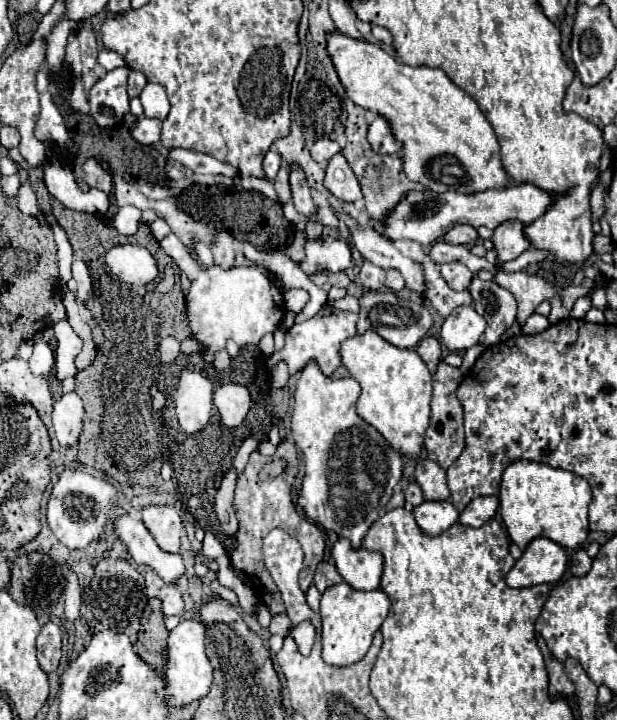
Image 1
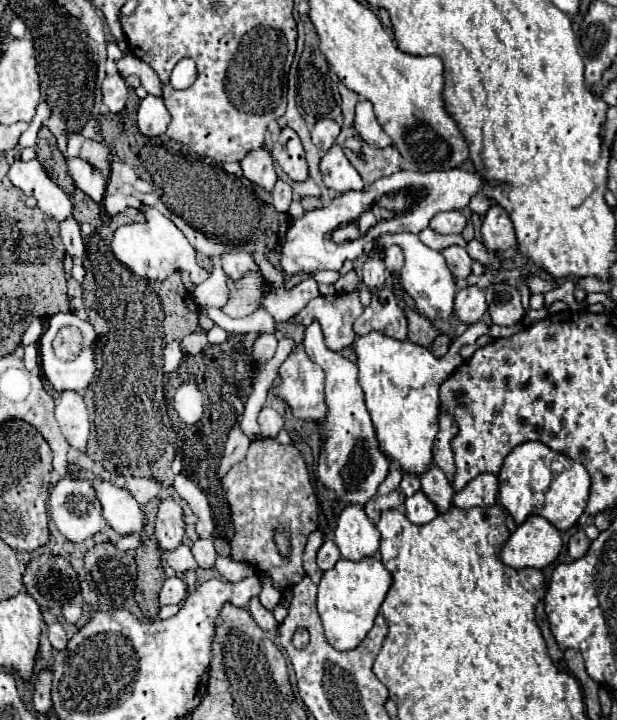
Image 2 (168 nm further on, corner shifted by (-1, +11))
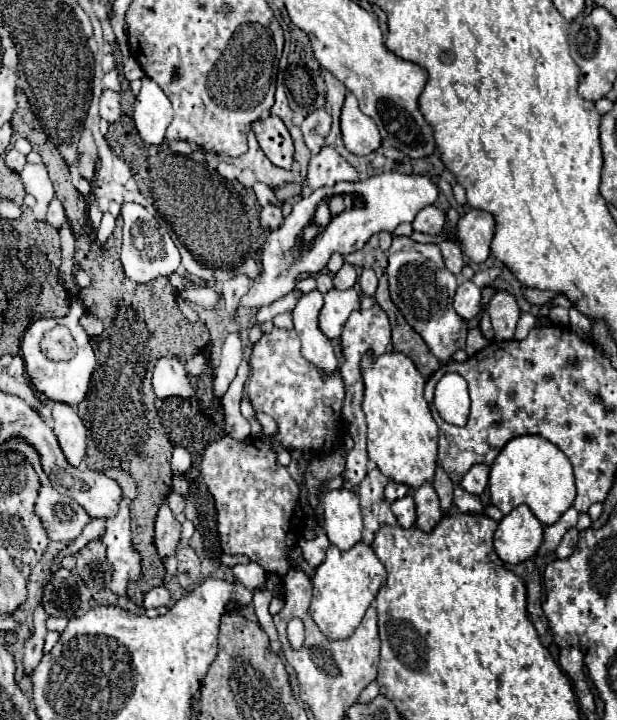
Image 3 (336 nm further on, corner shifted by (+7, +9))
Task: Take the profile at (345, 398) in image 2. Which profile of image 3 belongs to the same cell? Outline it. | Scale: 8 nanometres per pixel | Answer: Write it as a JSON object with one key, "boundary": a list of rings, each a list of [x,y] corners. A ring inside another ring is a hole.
{"boundary":[[[311,290],[301,296],[293,310],[295,330],[303,344],[303,356],[313,362],[319,370],[331,374],[339,368],[337,358],[333,354],[331,340],[321,332],[317,316],[323,306],[323,294],[319,290]]]}

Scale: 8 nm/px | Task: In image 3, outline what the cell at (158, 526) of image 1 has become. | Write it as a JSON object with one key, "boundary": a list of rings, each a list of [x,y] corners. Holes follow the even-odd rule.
{"boundary":[[[163,504],[155,520],[155,546],[161,558],[175,556],[179,546],[179,536],[181,536],[181,522],[177,522],[171,508]]]}

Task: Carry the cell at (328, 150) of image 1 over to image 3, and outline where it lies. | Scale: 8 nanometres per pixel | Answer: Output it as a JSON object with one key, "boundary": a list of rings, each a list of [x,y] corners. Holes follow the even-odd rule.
{"boundary":[[[325,108],[313,110],[301,124],[301,132],[305,136],[305,144],[311,154],[317,154],[325,146],[325,138],[331,128],[331,114]]]}

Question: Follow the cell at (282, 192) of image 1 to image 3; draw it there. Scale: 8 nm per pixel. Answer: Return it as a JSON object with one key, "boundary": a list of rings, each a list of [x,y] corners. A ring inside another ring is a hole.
{"boundary":[[[271,204],[265,206],[265,208],[261,210],[259,222],[261,222],[261,226],[267,228],[267,230],[277,230],[277,228],[281,226],[281,222],[283,222],[281,208],[279,208],[279,206],[271,206]]]}

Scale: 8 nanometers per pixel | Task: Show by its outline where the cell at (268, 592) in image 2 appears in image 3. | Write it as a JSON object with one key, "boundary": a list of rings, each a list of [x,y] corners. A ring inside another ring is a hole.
{"boundary":[[[257,562],[235,564],[235,566],[231,568],[231,572],[233,572],[233,576],[235,576],[247,590],[251,590],[251,592],[253,592],[255,588],[261,588],[261,586],[265,584],[265,578],[267,578],[263,566],[259,566]]]}

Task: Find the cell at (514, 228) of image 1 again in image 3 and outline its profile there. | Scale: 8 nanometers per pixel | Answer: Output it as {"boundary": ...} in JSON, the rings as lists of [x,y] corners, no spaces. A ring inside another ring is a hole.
{"boundary":[[[469,210],[465,212],[455,228],[455,234],[463,246],[463,252],[473,262],[485,262],[491,254],[491,238],[493,238],[493,216],[485,210]]]}

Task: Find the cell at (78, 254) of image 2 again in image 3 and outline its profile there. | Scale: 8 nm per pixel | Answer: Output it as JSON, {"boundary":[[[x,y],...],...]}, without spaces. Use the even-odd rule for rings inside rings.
{"boundary":[[[53,198],[53,200],[49,202],[49,208],[47,208],[47,222],[49,222],[51,226],[55,226],[55,228],[59,228],[59,226],[63,226],[63,224],[67,222],[63,204],[61,204],[57,198]]]}

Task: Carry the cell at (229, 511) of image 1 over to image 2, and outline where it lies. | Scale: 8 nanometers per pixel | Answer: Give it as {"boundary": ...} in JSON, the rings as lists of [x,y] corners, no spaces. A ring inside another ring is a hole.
{"boundary":[[[243,406],[237,408],[237,424],[233,426],[233,430],[229,432],[229,440],[225,444],[225,452],[223,452],[223,458],[221,458],[221,464],[219,464],[219,470],[217,470],[217,478],[225,478],[225,474],[229,472],[229,468],[237,462],[241,462],[245,458],[245,452],[251,444],[251,440],[239,430],[239,420],[241,420],[241,410]]]}

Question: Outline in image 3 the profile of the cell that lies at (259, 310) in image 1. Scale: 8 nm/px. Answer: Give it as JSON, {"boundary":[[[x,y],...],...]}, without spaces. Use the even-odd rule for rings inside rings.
{"boundary":[[[123,204],[121,206],[123,218],[123,248],[121,248],[121,264],[125,274],[133,282],[149,282],[159,276],[171,276],[179,268],[179,250],[173,244],[167,228],[163,228],[153,214],[147,212],[141,204]]]}

